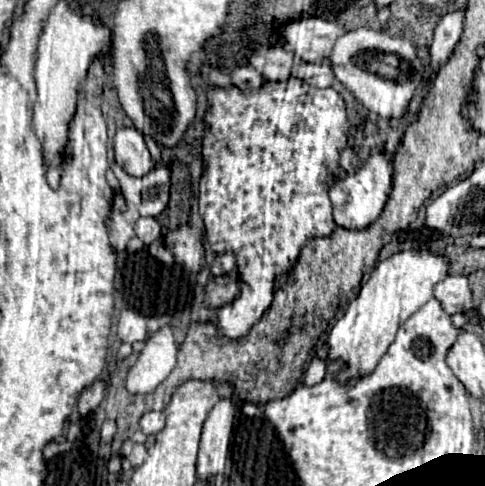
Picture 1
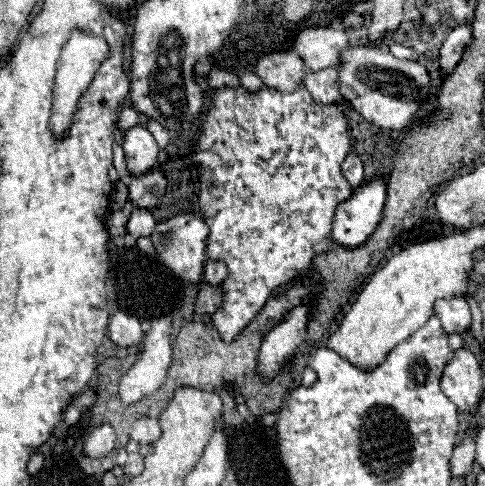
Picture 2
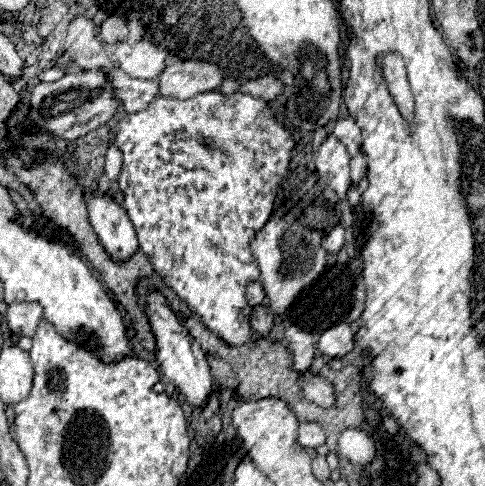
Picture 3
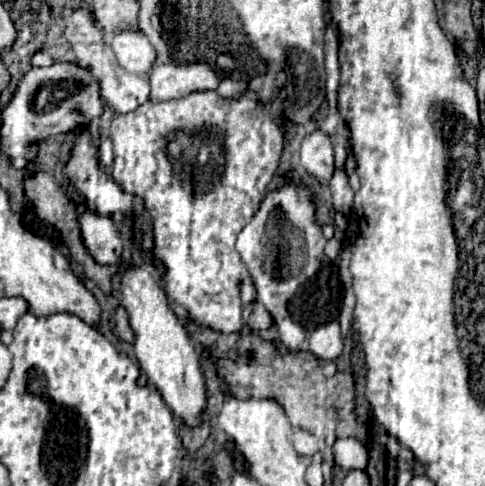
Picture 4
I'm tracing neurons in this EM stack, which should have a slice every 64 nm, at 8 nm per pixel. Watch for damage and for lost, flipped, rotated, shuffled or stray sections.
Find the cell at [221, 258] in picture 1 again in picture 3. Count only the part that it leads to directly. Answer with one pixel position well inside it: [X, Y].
[254, 294]

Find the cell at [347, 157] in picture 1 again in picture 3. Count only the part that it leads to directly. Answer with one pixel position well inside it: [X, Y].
[113, 160]

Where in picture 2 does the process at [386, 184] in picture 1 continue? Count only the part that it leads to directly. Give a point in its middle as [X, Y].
[356, 219]

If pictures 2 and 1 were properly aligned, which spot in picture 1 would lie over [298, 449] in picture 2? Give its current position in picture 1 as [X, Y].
[297, 445]

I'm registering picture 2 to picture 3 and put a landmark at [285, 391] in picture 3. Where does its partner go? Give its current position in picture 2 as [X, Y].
[172, 381]

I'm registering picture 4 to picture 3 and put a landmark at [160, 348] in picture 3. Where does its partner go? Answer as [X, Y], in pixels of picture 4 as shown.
[144, 340]

